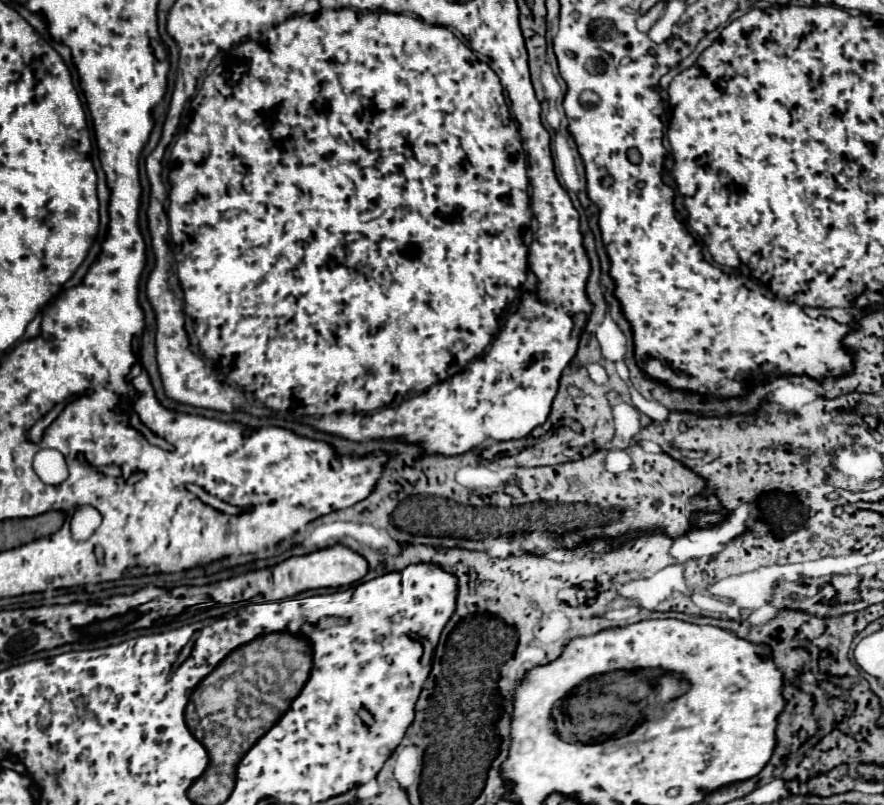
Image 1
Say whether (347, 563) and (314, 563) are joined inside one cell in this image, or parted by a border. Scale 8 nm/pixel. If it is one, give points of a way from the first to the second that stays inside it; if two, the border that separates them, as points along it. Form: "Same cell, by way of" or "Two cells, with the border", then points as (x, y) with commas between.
Same cell, by way of (333, 570)

